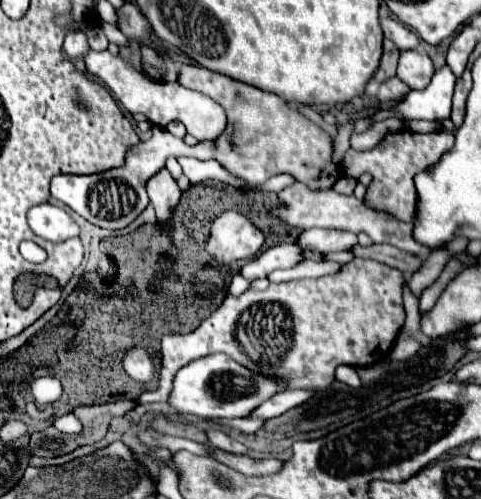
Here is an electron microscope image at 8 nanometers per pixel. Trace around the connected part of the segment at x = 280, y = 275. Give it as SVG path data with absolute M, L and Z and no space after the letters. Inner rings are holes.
M304 259L291 269L278 269L270 273L270 282L290 281L302 278L319 278L321 276L337 273L341 264L333 261L313 261Z

